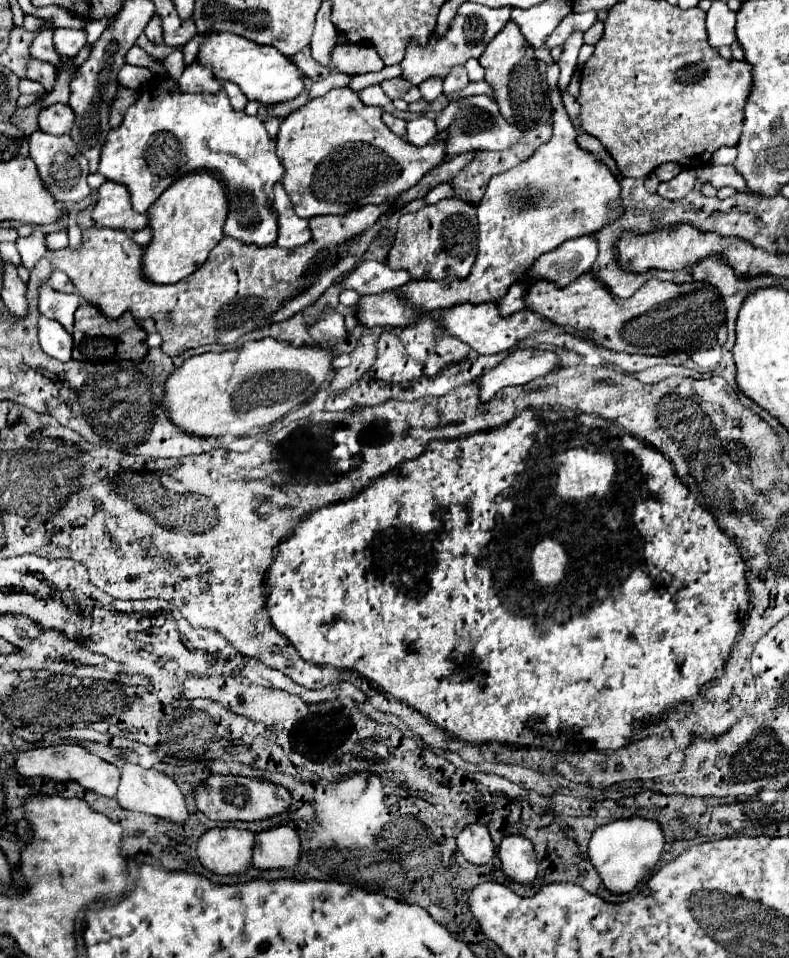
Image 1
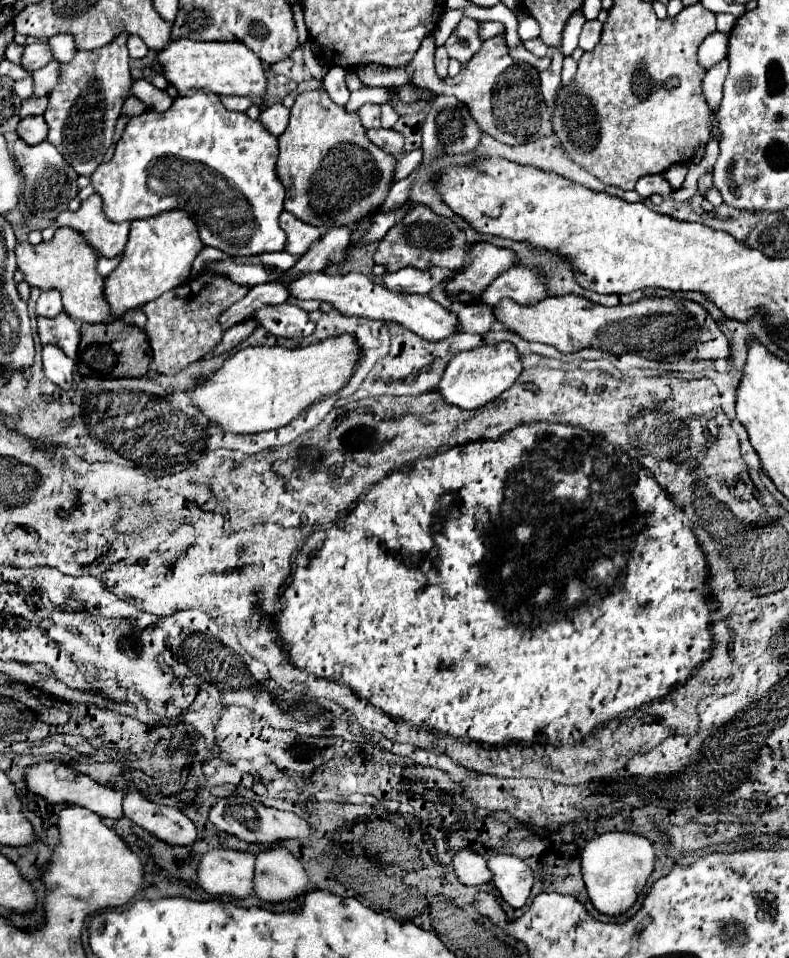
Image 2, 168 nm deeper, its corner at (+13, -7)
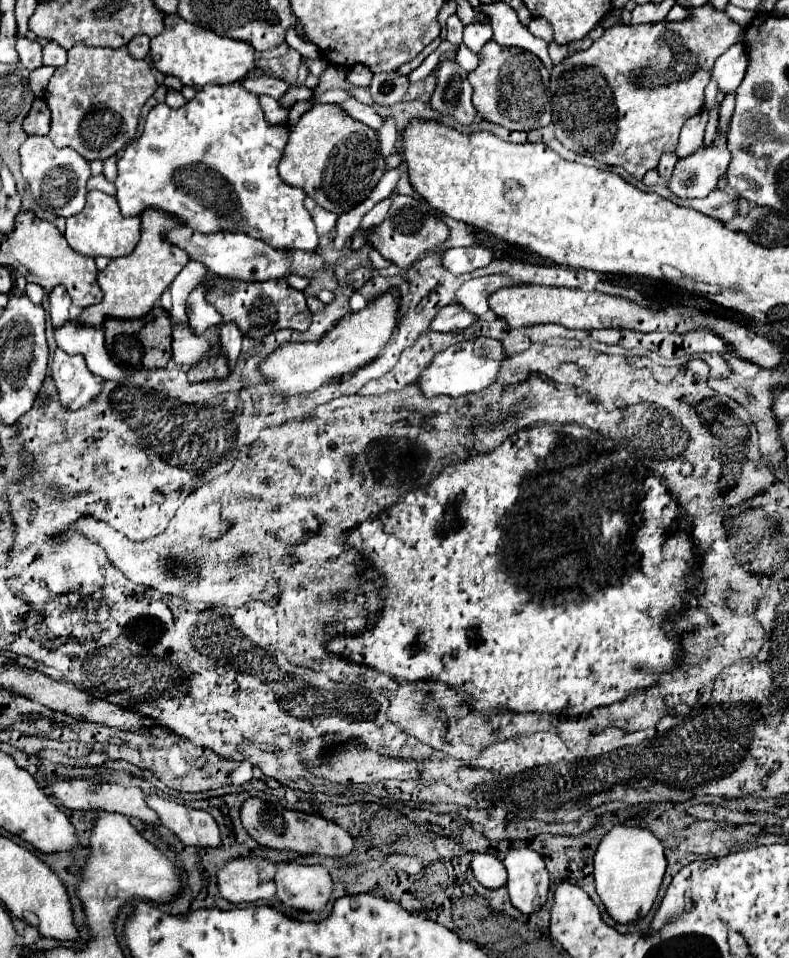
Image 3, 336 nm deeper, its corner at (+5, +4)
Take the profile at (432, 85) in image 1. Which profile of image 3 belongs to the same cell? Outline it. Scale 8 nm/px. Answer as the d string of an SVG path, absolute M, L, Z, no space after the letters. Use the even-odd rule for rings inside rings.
M497 1L491 5L481 3L479 9L483 13L489 15L489 21L493 25L493 39L501 45L517 45L521 49L527 49L531 53L535 53L549 69L553 69L553 61L547 53L547 43L533 37L527 27L523 27L517 19L517 13L513 11L511 5L507 5L505 1Z

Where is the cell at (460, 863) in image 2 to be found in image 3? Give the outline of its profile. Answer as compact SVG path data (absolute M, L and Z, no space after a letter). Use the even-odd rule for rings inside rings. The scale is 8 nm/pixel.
M475 853L473 861L471 861L471 869L475 879L489 889L497 889L501 885L505 885L507 881L507 871L505 865L499 857L489 855L489 853Z

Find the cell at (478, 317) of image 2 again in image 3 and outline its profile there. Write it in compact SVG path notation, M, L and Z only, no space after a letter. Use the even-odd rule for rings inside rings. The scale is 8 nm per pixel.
M451 303L437 313L437 317L431 323L431 329L441 331L441 333L449 333L455 329L467 329L467 327L475 325L477 321L479 321L477 315L463 309L459 303Z

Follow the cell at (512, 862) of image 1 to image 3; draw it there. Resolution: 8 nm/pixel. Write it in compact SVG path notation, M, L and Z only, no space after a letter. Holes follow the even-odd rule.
M513 847L503 859L509 879L507 879L507 889L511 903L521 911L521 913L533 913L537 911L545 901L547 901L547 891L549 891L549 875L543 863L543 857L537 851L531 851L527 847Z

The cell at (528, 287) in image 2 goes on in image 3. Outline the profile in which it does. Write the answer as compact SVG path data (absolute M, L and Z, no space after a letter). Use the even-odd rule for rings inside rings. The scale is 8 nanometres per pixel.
M495 273L495 275L485 275L485 277L475 277L467 281L455 295L455 301L459 301L467 311L475 315L483 315L489 311L489 297L501 289L513 285L513 279L505 273Z

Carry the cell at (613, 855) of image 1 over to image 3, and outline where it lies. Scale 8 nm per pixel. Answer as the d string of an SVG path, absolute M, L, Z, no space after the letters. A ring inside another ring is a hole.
M615 825L599 843L595 853L595 885L607 913L619 923L645 917L659 893L665 875L665 855L661 841L647 829Z

